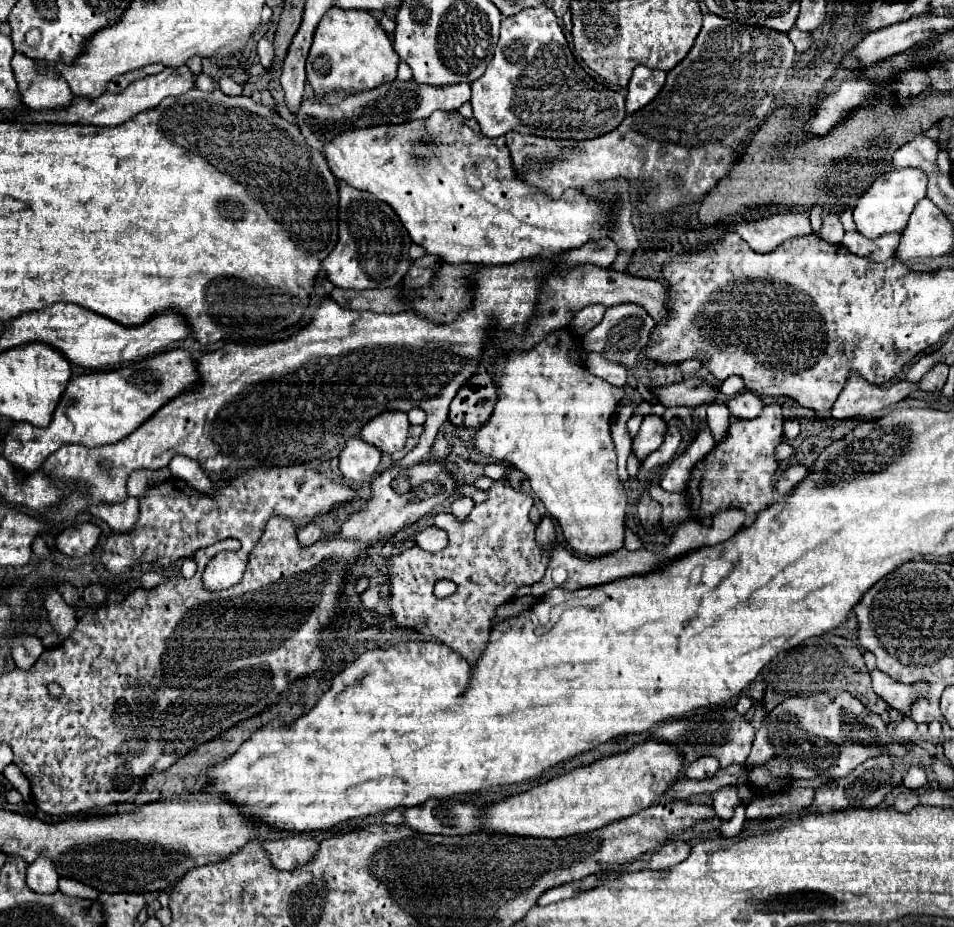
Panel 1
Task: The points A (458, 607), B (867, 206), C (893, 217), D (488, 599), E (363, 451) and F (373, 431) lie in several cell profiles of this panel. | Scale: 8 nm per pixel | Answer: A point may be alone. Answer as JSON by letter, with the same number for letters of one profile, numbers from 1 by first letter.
{"A":1,"B":2,"C":2,"D":1,"E":3,"F":4}

